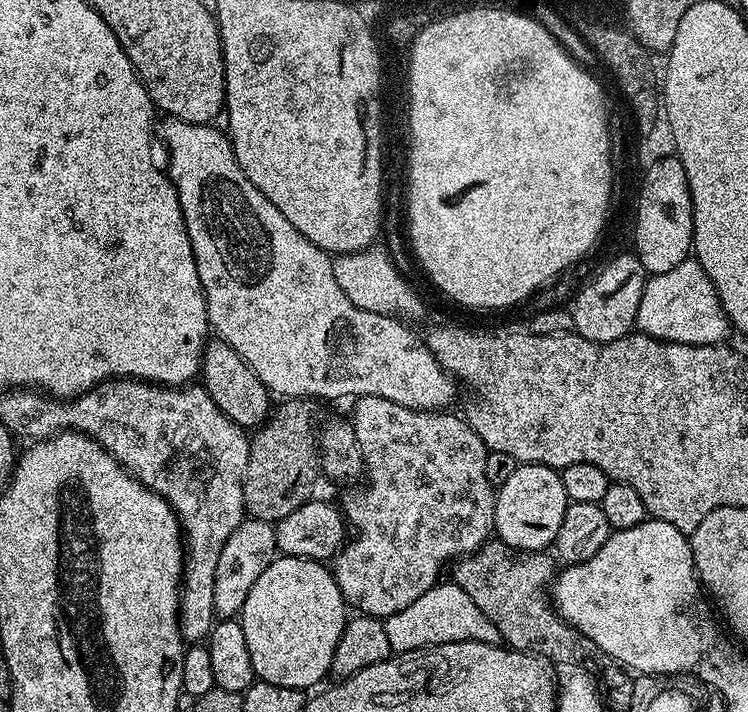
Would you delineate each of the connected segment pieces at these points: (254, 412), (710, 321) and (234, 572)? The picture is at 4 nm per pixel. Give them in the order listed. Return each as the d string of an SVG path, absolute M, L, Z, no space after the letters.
M212 338L205 343L200 376L202 387L208 391L210 398L214 398L214 406L218 406L218 410L222 410L222 414L230 417L239 428L255 430L268 419L270 415L268 388L258 378L258 374L254 374L254 370L250 370L250 366L246 366L246 362L238 358L238 350L231 348L225 340Z
M695 258L678 262L674 270L657 272L644 283L642 302L638 302L636 328L655 340L675 344L724 344L730 325L720 305L714 282Z
M246 518L238 530L230 534L222 546L217 573L214 574L214 608L219 619L239 617L240 611L244 609L246 594L250 594L250 586L258 582L262 570L266 570L266 566L270 566L277 555L276 529L265 520Z

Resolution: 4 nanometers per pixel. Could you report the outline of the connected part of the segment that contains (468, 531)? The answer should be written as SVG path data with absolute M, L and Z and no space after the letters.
M361 396L355 401L356 404L350 413L352 429L358 438L360 453L364 459L364 476L366 479L359 486L352 486L341 500L338 500L339 507L344 513L344 518L349 529L356 528L356 537L349 539L344 547L336 553L334 563L331 565L332 575L338 582L338 590L342 590L342 598L349 609L365 616L379 616L387 618L398 614L398 610L406 610L410 602L426 594L441 579L440 571L447 569L453 562L469 556L471 552L476 552L482 545L488 543L493 535L496 519L494 510L496 509L496 492L486 482L486 458L489 448L478 438L478 434L468 425L467 419L451 416L453 413L448 410L437 410L435 412L424 412L420 408L407 408L398 406L398 402L390 402L386 398L377 396Z

